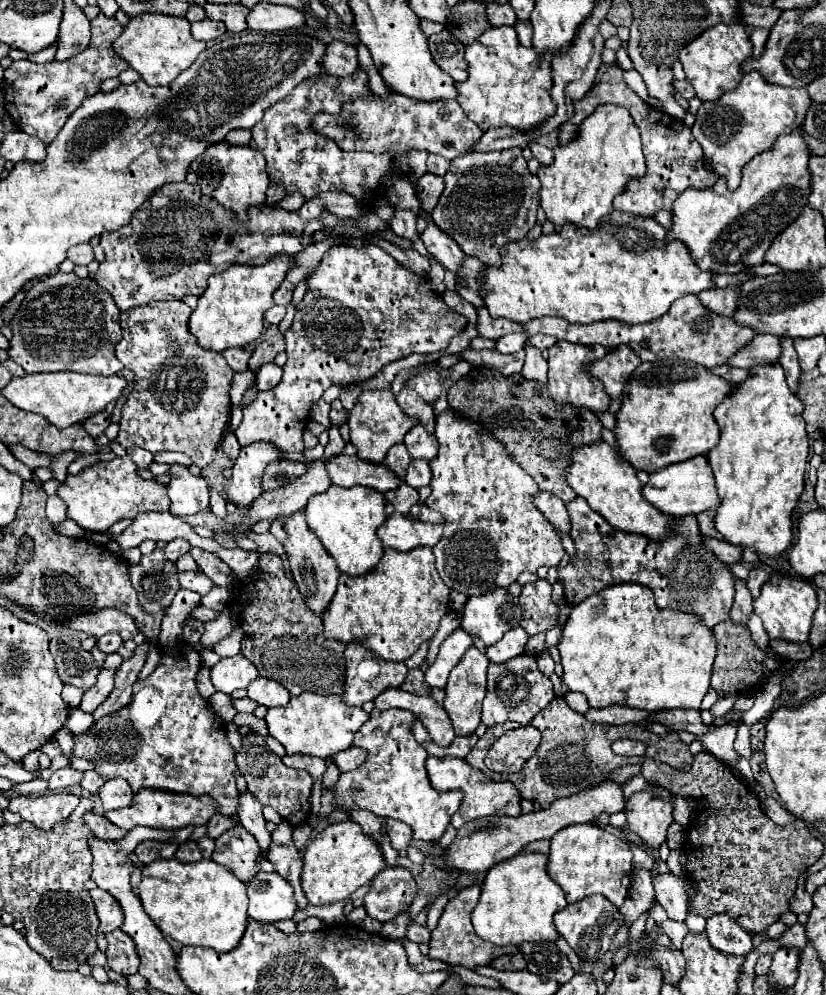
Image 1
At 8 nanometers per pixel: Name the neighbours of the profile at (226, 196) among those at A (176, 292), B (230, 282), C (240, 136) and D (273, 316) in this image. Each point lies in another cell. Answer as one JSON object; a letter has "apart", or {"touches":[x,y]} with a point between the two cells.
{"A":{"touches":[228,208]},"B":"apart","C":{"touches":[235,144]},"D":"apart"}

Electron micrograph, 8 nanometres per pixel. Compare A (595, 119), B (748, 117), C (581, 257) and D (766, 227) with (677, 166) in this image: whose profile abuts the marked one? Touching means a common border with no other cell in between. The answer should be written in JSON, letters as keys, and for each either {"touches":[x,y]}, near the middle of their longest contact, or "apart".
{"A":{"touches":[640,142]},"B":{"touches":[703,153]},"C":{"touches":[633,213]},"D":{"touches":[693,188]}}

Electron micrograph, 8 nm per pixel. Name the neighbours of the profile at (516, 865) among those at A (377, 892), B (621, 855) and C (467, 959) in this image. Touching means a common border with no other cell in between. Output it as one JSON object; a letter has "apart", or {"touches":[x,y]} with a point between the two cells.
{"A":"apart","B":{"touches":[555,880]},"C":{"touches":[480,936]}}

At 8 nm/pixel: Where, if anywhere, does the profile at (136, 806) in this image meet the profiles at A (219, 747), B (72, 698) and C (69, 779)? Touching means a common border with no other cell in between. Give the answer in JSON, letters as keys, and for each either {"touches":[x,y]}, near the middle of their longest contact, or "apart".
{"A":{"touches":[180,793]},"B":"apart","C":"apart"}

